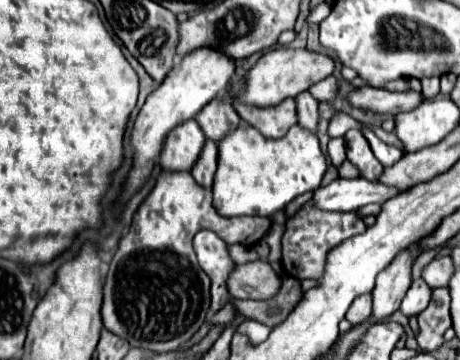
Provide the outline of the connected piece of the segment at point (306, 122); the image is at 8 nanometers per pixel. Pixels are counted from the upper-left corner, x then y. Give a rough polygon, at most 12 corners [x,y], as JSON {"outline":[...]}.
{"outline":[[310,92],[296,98],[298,124],[316,132],[318,102]]}

